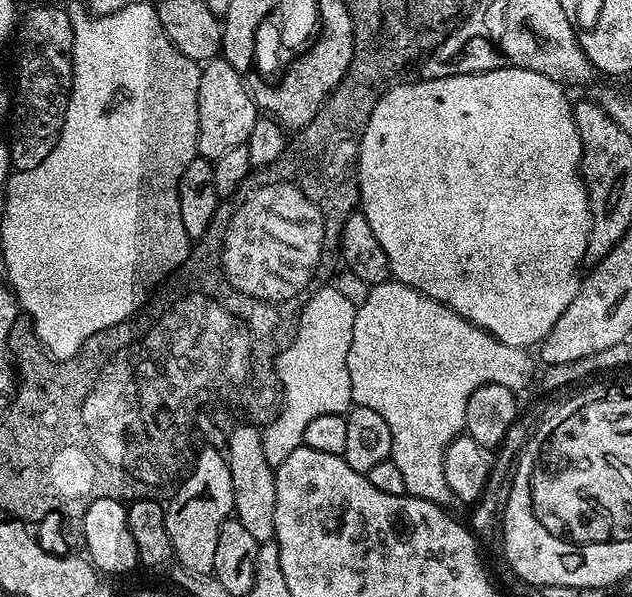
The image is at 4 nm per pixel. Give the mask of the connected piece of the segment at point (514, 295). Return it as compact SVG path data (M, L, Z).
M512 66L498 67L495 71L480 71L477 75L419 78L417 82L391 86L383 95L377 96L375 108L364 128L358 154L361 214L368 217L368 225L372 225L376 241L380 241L384 253L388 253L390 274L397 282L451 307L456 314L475 323L480 330L504 341L504 345L537 348L552 325L560 321L560 313L564 313L564 309L568 309L576 297L580 286L578 266L583 266L590 232L590 202L580 174L582 142L576 129L571 100L566 100L567 92L548 77Z

